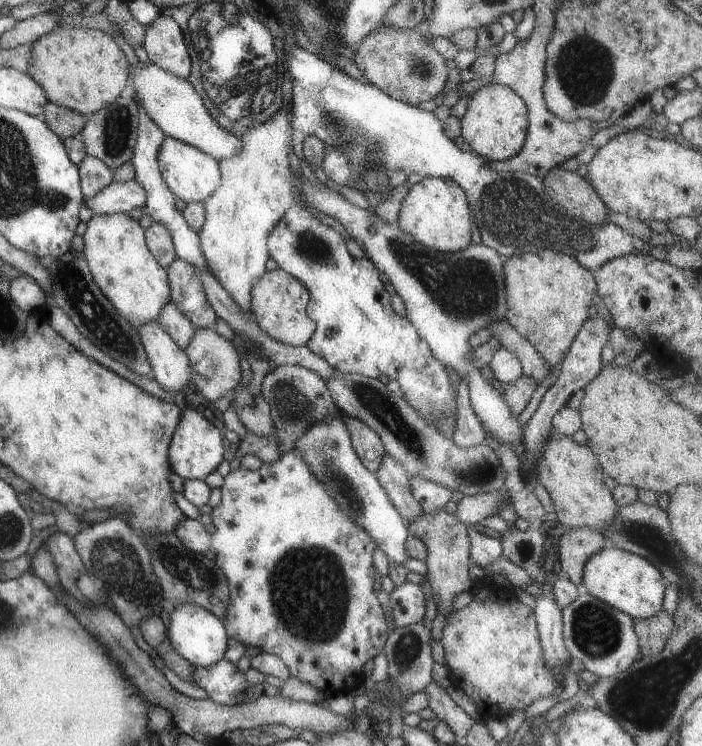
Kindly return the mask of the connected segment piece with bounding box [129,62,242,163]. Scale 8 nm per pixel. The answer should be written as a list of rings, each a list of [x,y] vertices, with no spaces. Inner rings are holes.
[[[139,62],[136,67],[131,66],[129,78],[134,83],[138,104],[146,110],[166,136],[178,138],[186,144],[200,148],[202,152],[216,158],[218,163],[242,150],[242,140],[217,124],[205,108],[202,98],[187,79],[178,78],[150,62]]]

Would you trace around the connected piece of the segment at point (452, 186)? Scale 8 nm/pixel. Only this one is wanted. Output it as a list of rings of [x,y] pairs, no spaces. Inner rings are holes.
[[[426,177],[420,182],[409,185],[408,194],[402,201],[399,212],[398,228],[412,234],[412,238],[430,250],[454,253],[465,250],[472,242],[472,212],[468,208],[468,200],[464,190],[452,178]]]

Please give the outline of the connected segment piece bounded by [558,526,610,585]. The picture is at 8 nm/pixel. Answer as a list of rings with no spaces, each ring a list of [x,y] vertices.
[[[584,526],[584,528],[565,530],[558,545],[560,566],[565,578],[574,585],[579,585],[582,583],[582,574],[588,558],[607,548],[610,543],[594,528]]]

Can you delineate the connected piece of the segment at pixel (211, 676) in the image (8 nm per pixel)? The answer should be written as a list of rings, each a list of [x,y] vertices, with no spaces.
[[[224,658],[206,668],[194,666],[192,676],[194,683],[203,688],[208,693],[208,699],[216,704],[238,706],[254,700],[241,698],[251,685],[246,680],[245,672],[240,672],[235,664]]]

